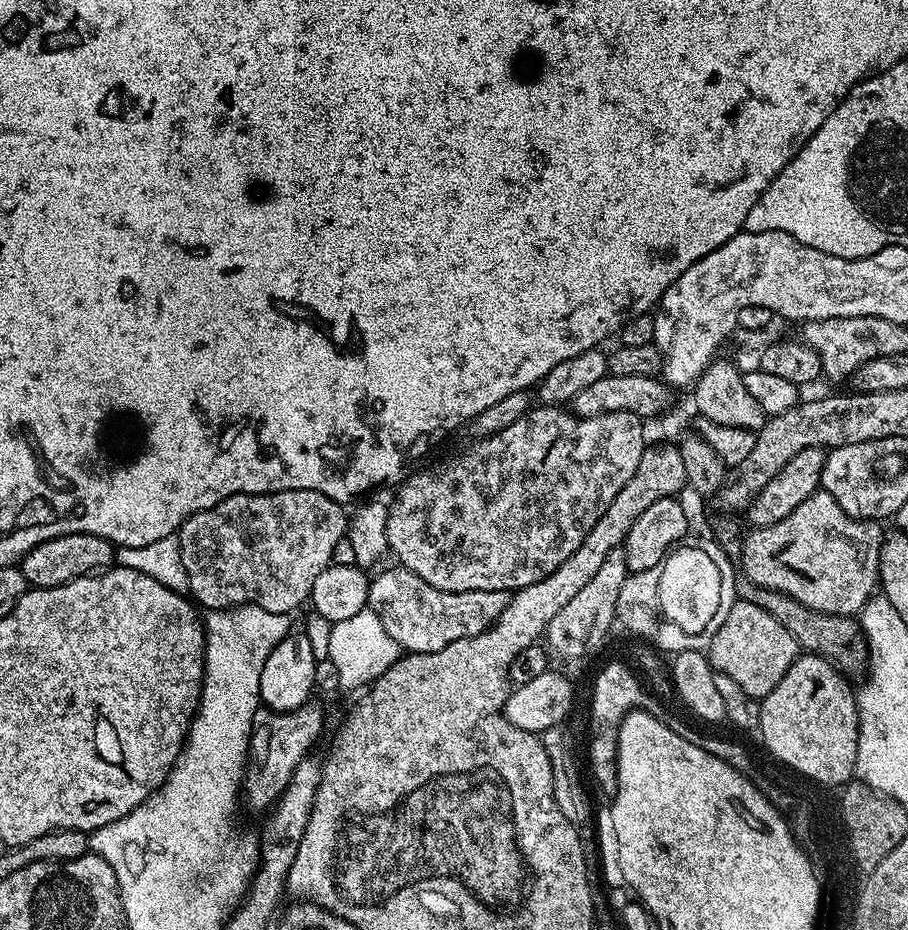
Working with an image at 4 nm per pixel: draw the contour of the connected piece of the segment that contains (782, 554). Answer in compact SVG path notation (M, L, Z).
M818 490L782 518L782 522L774 522L774 526L752 528L743 537L740 549L739 567L745 579L754 582L760 588L769 588L775 592L794 598L794 602L802 602L815 612L831 616L851 616L864 611L865 604L872 599L878 588L880 578L880 547L886 539L881 525L874 520L854 520L830 498L830 494Z

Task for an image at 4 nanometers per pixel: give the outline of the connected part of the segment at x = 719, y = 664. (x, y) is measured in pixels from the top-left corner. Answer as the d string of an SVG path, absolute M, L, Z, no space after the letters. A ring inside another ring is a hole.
M737 599L730 614L726 614L726 622L718 626L718 634L714 634L706 655L719 675L734 678L734 682L738 682L746 694L762 698L770 694L778 682L782 682L786 670L790 670L796 660L798 645L790 630L786 630L786 626L782 626L774 614L766 614L762 606Z

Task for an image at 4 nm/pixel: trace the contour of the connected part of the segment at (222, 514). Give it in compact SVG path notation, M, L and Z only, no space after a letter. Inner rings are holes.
M314 490L234 494L180 526L180 561L186 570L191 599L204 610L256 604L262 610L295 613L295 608L311 597L314 578L332 564L334 545L346 535L348 522L345 505Z

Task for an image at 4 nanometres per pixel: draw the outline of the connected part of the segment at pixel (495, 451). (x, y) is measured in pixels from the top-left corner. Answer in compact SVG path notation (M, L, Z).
M560 406L530 407L524 416L511 423L506 429L498 430L492 436L473 439L471 441L473 444L461 456L454 457L449 464L442 465L437 472L420 472L417 476L409 475L395 489L396 501L391 501L386 522L391 555L393 557L396 555L400 559L397 561L414 574L418 574L418 578L430 582L430 586L447 592L498 590L512 594L534 582L542 582L542 578L554 574L554 570L558 570L558 566L562 566L562 562L566 562L566 558L570 558L570 554L574 554L574 550L582 546L586 534L590 534L594 522L598 522L598 518L606 514L606 506L614 502L618 490L622 490L622 486L626 486L626 482L634 478L634 470L638 470L638 458L642 458L646 447L644 424L645 421L641 417L629 412L611 412L601 416L581 418Z

